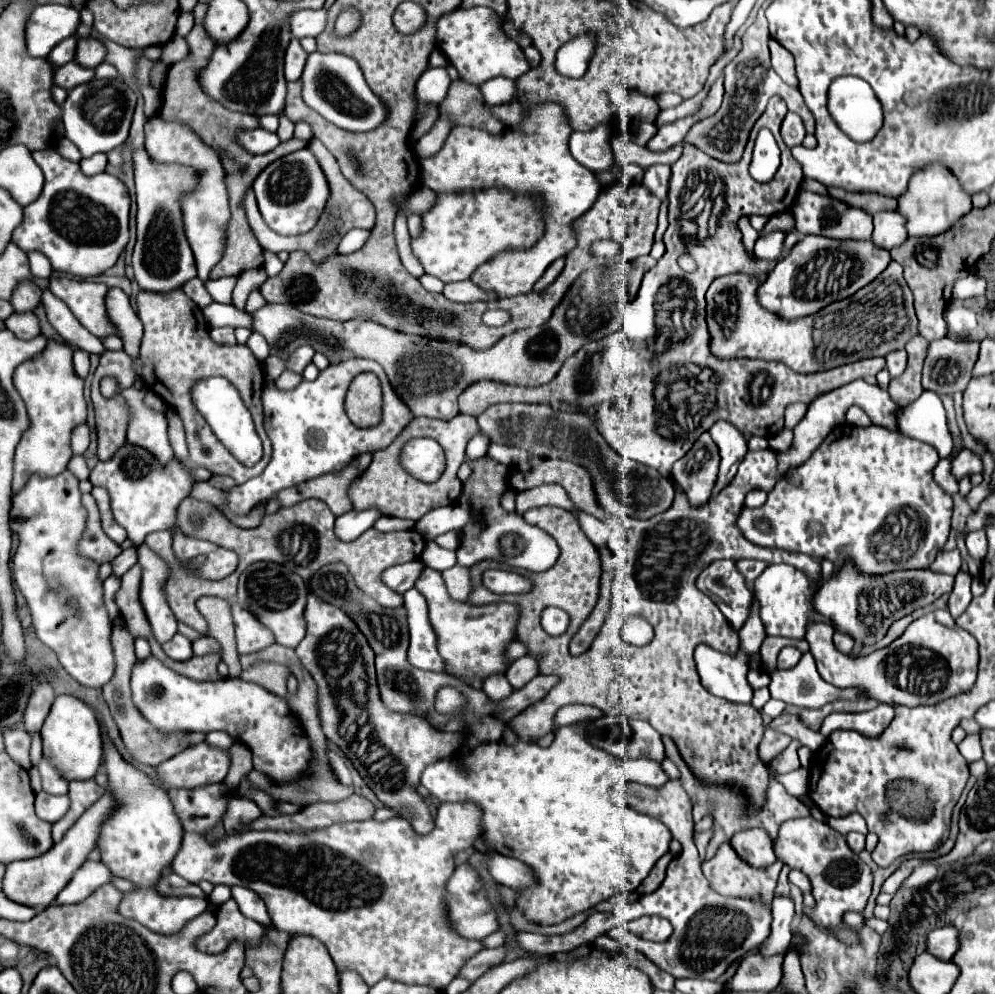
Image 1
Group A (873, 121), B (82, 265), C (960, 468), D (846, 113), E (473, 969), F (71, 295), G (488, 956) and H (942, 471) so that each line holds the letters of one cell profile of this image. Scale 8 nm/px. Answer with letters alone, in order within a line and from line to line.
A D
B
C
E G
F
H

